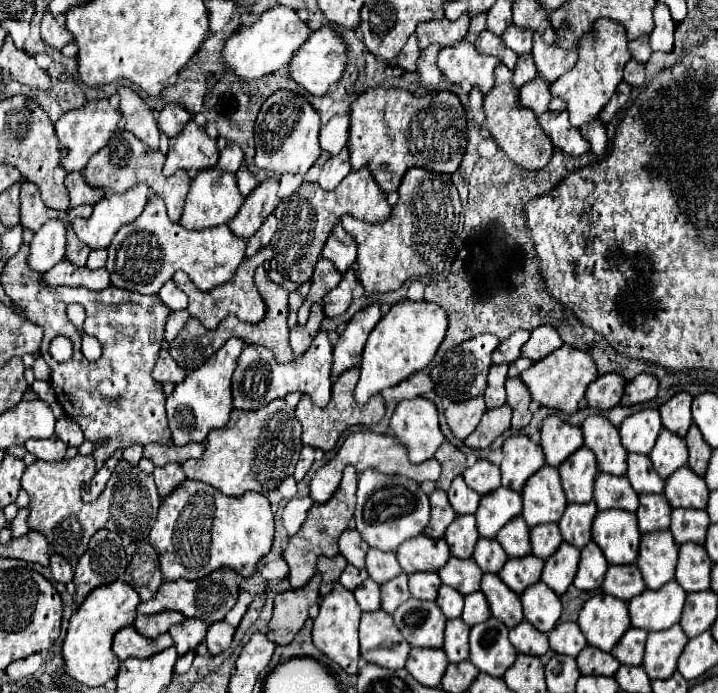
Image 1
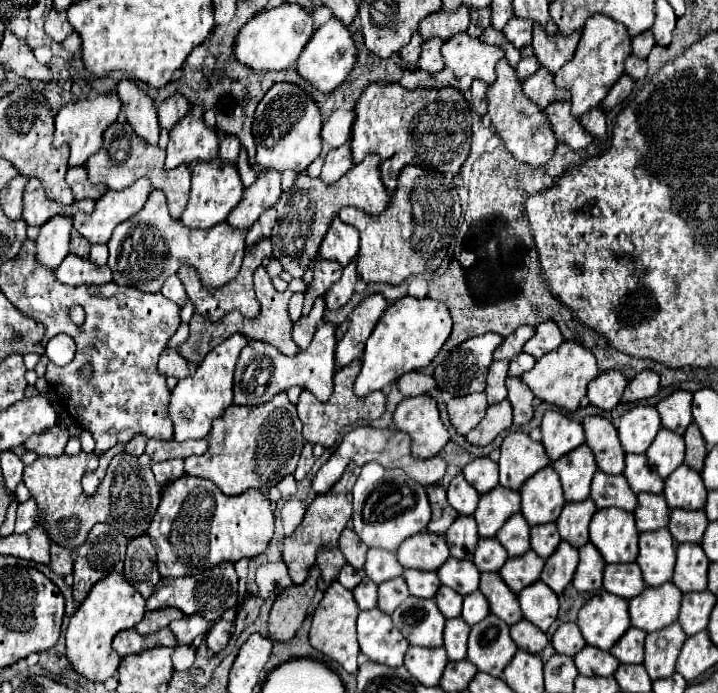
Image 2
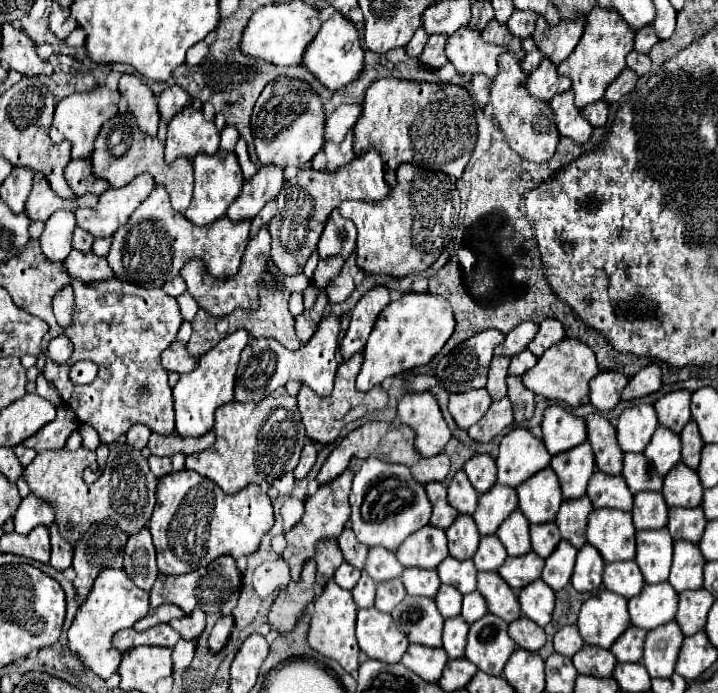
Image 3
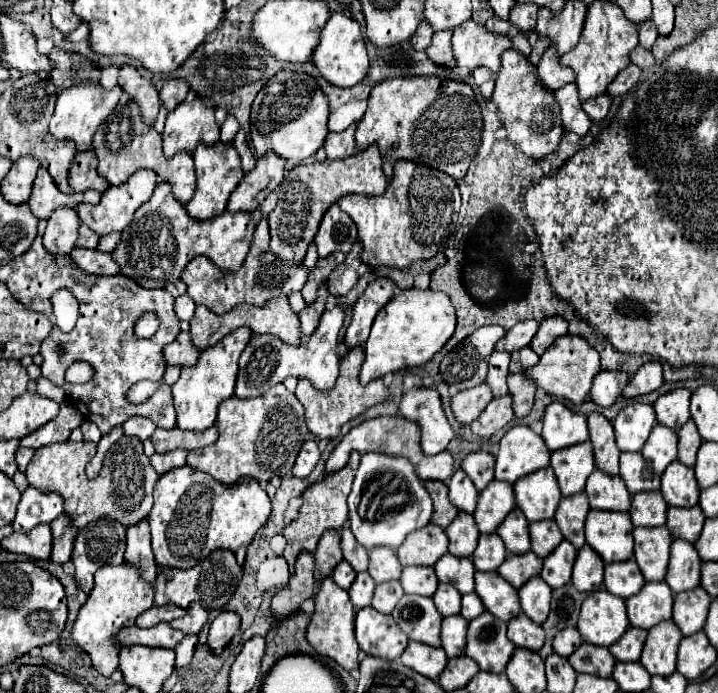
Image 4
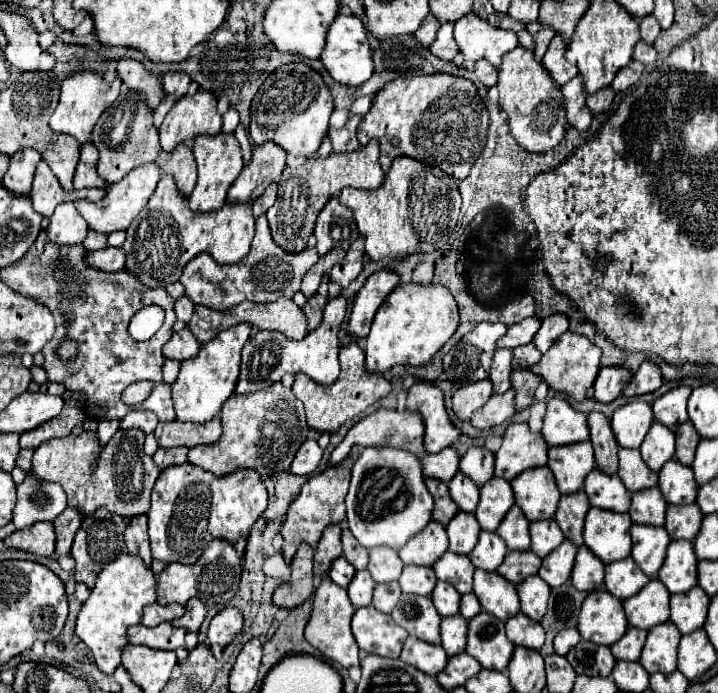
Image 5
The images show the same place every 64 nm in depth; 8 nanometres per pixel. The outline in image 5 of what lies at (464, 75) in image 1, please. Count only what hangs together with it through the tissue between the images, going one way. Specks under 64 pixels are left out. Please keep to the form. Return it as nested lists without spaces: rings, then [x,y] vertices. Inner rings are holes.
[[[468,12],[456,20],[454,40],[468,62],[486,58],[496,68],[500,66],[502,56],[518,46],[516,32],[494,28],[474,12]]]

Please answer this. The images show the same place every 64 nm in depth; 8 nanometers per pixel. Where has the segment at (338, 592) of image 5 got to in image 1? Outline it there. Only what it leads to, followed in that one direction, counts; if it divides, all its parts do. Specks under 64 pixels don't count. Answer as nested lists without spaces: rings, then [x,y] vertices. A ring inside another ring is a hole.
[[[334,582],[334,588],[328,596],[324,596],[320,604],[320,612],[314,618],[314,628],[312,628],[312,642],[314,646],[326,654],[330,660],[334,660],[344,672],[356,674],[358,672],[358,620],[360,620],[360,606],[350,590],[346,590],[340,582]]]

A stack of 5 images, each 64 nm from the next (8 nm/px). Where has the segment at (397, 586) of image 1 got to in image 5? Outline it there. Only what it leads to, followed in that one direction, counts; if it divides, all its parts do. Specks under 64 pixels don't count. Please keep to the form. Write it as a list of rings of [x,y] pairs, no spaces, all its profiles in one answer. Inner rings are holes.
[[[388,582],[388,584],[376,584],[374,588],[374,598],[372,598],[372,606],[380,612],[390,614],[392,608],[396,606],[398,598],[400,598],[400,586],[398,582]]]

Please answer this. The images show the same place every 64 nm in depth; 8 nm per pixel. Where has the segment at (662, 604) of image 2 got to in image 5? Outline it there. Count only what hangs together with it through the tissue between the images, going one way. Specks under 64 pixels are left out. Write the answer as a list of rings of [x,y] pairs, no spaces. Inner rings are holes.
[[[650,580],[636,596],[624,600],[624,612],[630,626],[652,628],[670,618],[670,592],[660,580]]]

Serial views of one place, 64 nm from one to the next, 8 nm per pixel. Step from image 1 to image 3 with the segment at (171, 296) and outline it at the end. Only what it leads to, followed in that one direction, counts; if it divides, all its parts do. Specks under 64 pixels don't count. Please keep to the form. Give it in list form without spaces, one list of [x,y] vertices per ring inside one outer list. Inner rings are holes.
[[[178,276],[176,280],[168,280],[168,284],[164,284],[164,288],[162,288],[166,294],[170,294],[170,296],[180,296],[180,294],[184,294],[186,292],[186,284],[184,284],[184,280]]]

